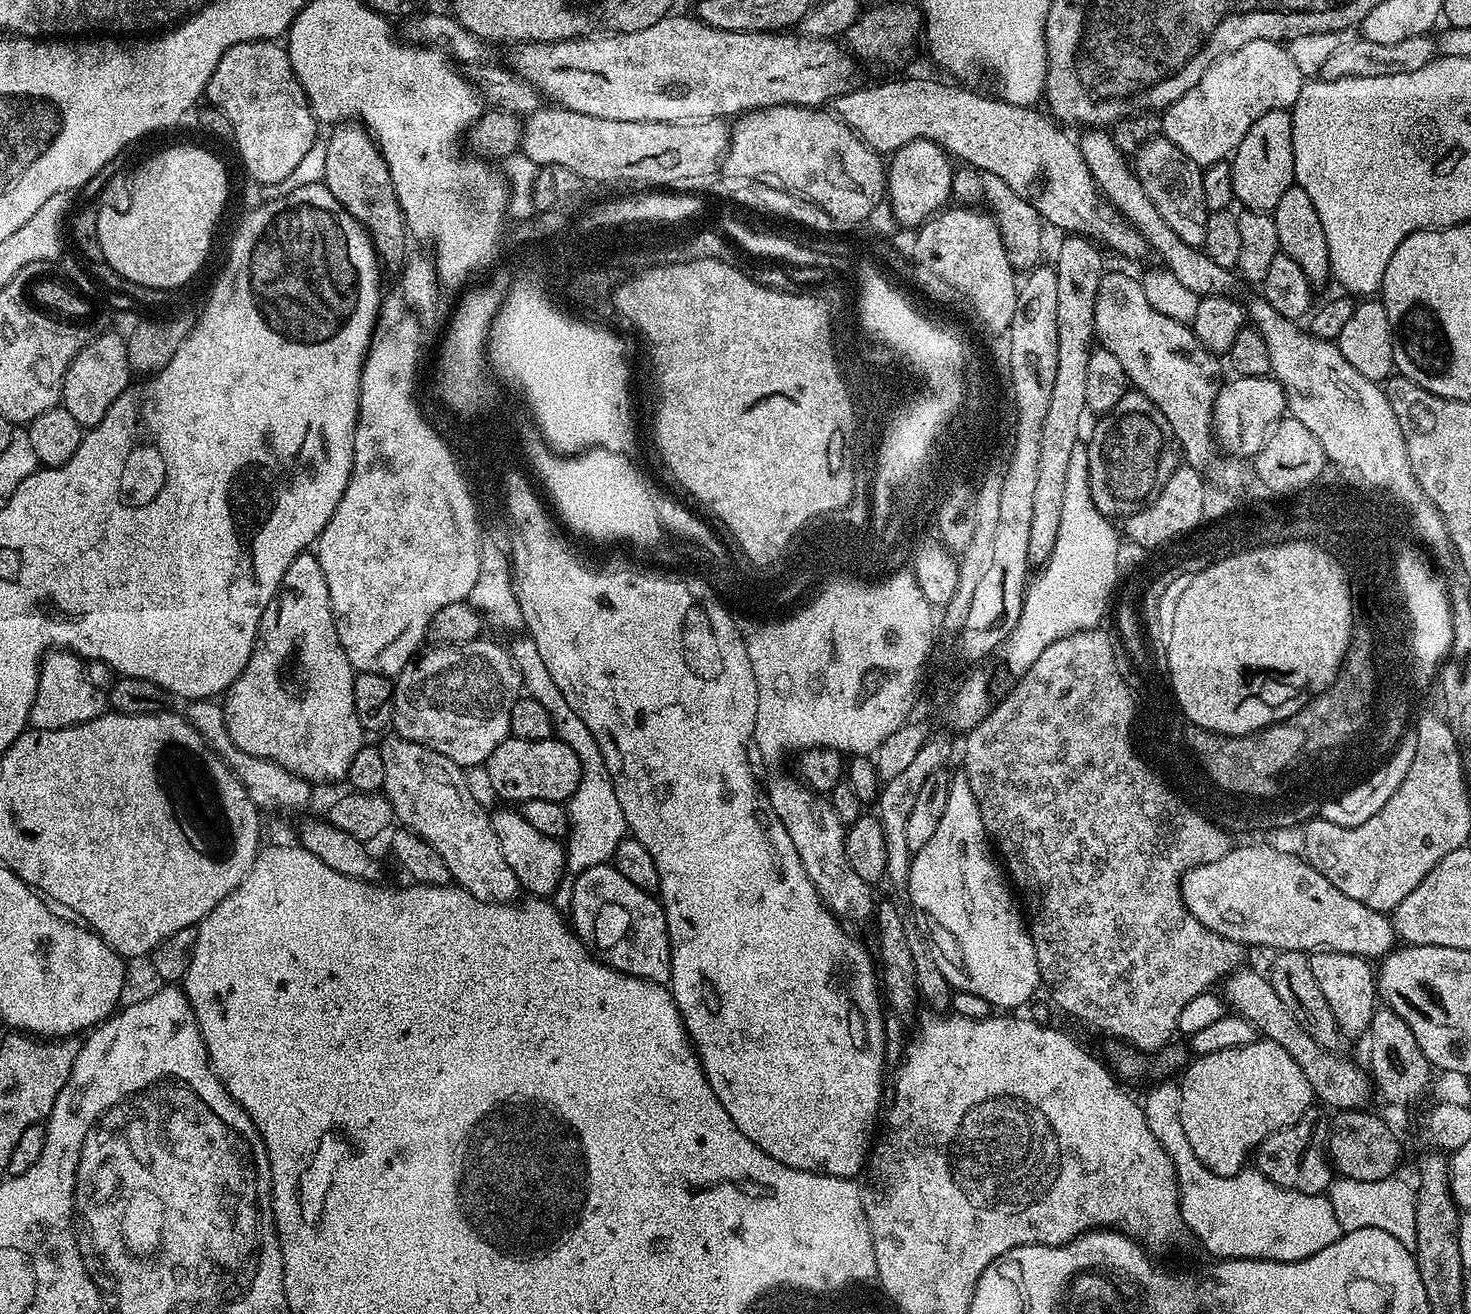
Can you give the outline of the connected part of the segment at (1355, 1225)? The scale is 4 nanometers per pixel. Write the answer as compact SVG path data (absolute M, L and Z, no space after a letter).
M1340 1176L1333 1179L1327 1190L1330 1206L1334 1206L1334 1218L1338 1218L1341 1233L1354 1230L1386 1230L1402 1246L1415 1249L1416 1222L1414 1210L1416 1209L1416 1194L1411 1183L1404 1180L1389 1178L1378 1182L1358 1182L1358 1178Z

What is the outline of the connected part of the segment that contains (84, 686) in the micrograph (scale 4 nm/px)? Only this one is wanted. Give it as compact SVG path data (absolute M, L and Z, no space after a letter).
M52 650L40 662L38 690L34 698L34 706L28 715L29 725L42 730L58 730L69 728L75 724L85 724L94 718L105 715L106 696L90 682L84 673L85 661L75 652Z

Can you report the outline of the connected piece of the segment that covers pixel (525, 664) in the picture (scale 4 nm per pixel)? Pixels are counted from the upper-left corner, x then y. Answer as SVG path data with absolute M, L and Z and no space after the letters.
M520 634L510 644L512 661L520 672L522 688L529 696L533 696L546 710L550 710L555 739L566 742L574 754L578 754L578 762L582 766L582 778L578 782L578 790L566 802L570 835L566 840L566 872L574 878L590 866L609 863L618 848L618 842L626 838L628 823L622 814L622 806L618 806L618 794L614 794L614 782L610 778L610 770L606 770L606 762L602 762L602 750L598 750L598 742L594 742L594 734L586 727L586 722L570 710L570 702L562 698L562 690L554 678L550 678L550 670L546 667L538 646L534 646L531 636Z

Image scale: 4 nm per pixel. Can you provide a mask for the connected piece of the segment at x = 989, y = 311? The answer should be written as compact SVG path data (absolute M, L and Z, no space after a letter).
M948 206L919 225L915 229L916 241L912 244L912 250L910 249L911 267L914 269L914 280L928 288L930 295L948 296L953 288L962 302L978 304L979 310L975 319L986 331L1004 334L1014 318L1018 272L1012 268L1007 257L999 226L987 211L979 212L980 210L976 206Z

